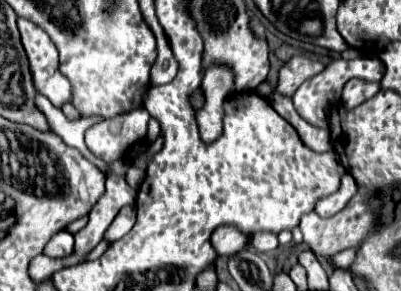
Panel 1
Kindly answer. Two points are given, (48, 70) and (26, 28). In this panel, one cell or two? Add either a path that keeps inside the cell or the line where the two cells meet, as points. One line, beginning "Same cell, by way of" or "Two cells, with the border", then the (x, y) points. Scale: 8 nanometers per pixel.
Same cell, by way of (52, 60), (44, 41)

